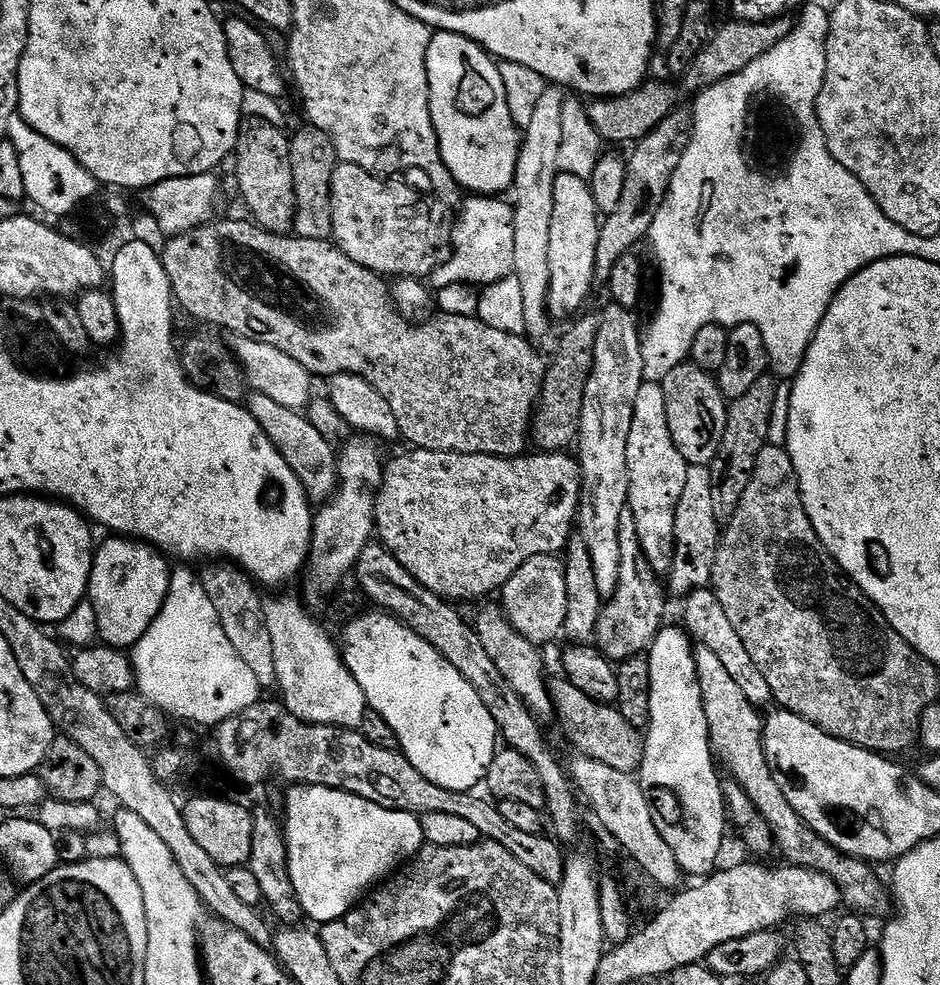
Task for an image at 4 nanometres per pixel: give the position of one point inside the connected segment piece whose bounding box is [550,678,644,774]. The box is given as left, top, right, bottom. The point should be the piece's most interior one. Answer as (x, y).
(597, 730)

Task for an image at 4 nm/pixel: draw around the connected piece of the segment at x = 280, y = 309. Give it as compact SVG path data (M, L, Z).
M244 220L201 224L171 237L162 248L175 303L194 319L225 328L232 336L266 342L266 346L290 354L313 377L345 372L366 378L390 402L400 435L412 443L409 445L413 449L511 458L529 447L532 414L546 371L546 360L532 349L531 339L494 330L494 326L486 326L475 316L440 312L424 318L429 320L413 322L396 311L389 285L376 273L346 258L332 240L266 232Z

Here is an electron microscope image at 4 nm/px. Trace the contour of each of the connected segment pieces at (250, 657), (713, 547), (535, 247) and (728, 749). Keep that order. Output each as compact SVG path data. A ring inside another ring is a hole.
M212 562L207 566L209 568L204 573L199 573L198 583L206 590L226 638L230 640L230 646L234 646L234 654L238 654L238 658L250 666L261 689L268 690L268 687L276 684L276 671L274 652L270 650L270 630L266 630L264 625L264 600L256 593L257 585L231 562Z
M688 466L686 487L675 508L675 540L673 561L668 571L669 591L683 598L694 589L709 587L712 581L713 560L719 544L720 525L714 510L712 471L707 466Z
M545 87L542 99L534 110L534 118L530 121L530 126L523 129L518 166L510 189L510 196L514 201L512 271L518 282L522 282L522 303L526 314L524 331L536 342L554 327L546 303L550 286L550 218L554 216L554 182L558 175L556 162L558 146L562 144L562 110L565 99L565 93L559 87Z
M702 647L695 649L694 657L695 675L699 684L701 706L708 723L708 743L711 745L711 755L720 764L721 762L724 763L724 768L728 771L727 775L731 779L736 780L738 786L742 786L742 790L746 792L746 798L750 798L750 802L754 802L758 814L762 814L762 818L768 827L768 832L772 835L775 851L777 853L781 852L788 859L785 861L789 865L798 868L809 868L833 880L840 891L841 901L845 905L849 904L852 907L849 909L855 910L857 913L876 912L884 903L889 903L890 896L886 891L885 881L883 884L876 877L876 872L872 869L875 867L869 861L856 860L853 856L847 856L844 852L838 851L834 846L830 846L823 838L816 836L814 830L810 830L810 826L806 826L806 822L802 822L802 818L796 813L794 806L790 806L790 802L786 802L782 790L778 790L778 784L774 782L772 771L767 762L764 761L761 717L756 717L757 709L748 701L746 694L742 694L742 689L739 686L734 686L734 678L730 678L730 674L723 668L720 659L711 650L706 650Z

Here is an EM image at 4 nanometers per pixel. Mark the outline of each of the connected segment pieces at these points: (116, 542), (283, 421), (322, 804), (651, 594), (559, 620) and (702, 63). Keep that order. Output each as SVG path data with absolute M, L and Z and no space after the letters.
M131 538L108 539L112 540L99 545L92 557L86 600L92 606L99 639L107 647L128 650L146 634L168 597L170 564L151 544Z
M252 392L247 397L246 407L248 413L262 426L266 438L286 458L286 466L294 470L297 479L300 480L309 501L323 502L336 490L336 461L338 459L337 449L332 449L333 441L318 431L307 415L301 414L295 408L281 406L274 402L274 398L266 398L266 394Z
M298 784L287 789L288 797L284 800L284 818L282 817L282 831L284 834L284 846L288 851L288 870L290 882L294 884L296 897L300 903L301 913L308 916L316 923L316 926L323 926L342 918L351 908L369 895L387 877L395 873L397 869L408 863L421 848L425 847L426 841L422 834L422 826L419 819L411 812L399 812L396 808L383 808L374 802L366 802L366 798L358 798L349 792L334 790L326 786L314 786L313 784Z
M627 507L622 510L618 522L618 554L620 573L616 589L610 594L610 599L600 611L594 639L595 647L613 662L641 655L656 639L657 632L665 623L666 588L663 583L660 585L661 577L648 565L648 559L644 556L638 538L638 526L634 526L634 514Z
M559 555L535 556L505 582L498 593L499 607L502 609L505 618L526 638L526 642L537 646L545 646L555 636L559 637L563 630L563 622L566 619L566 570L564 561Z
M735 18L729 19L729 21L729 24L722 25L717 32L715 29L709 35L704 43L704 48L694 58L688 71L683 74L684 88L686 91L692 92L691 94L699 93L703 89L746 70L746 66L750 66L750 62L762 58L762 54L766 54L771 48L778 46L778 42L782 42L782 38L790 35L794 27L793 21L788 18L763 20L757 24Z

